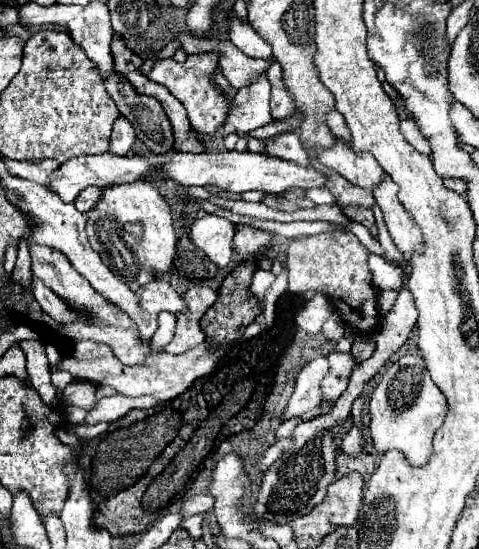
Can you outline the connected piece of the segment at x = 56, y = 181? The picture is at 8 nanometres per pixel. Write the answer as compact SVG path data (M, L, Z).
M99 154L99 156L79 156L75 160L67 160L63 162L49 178L47 188L55 194L59 194L59 198L67 204L75 202L75 198L79 196L81 190L85 190L87 186L109 186L109 184L125 184L125 182L135 182L139 178L145 176L153 176L153 168L147 164L145 156L133 154L133 156L115 156L115 154Z

